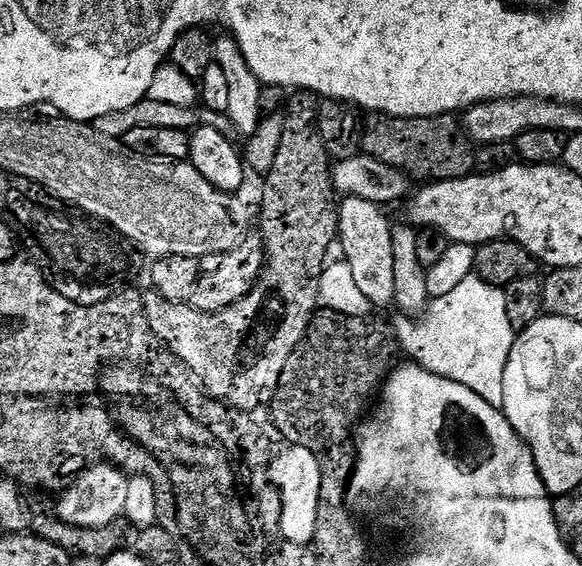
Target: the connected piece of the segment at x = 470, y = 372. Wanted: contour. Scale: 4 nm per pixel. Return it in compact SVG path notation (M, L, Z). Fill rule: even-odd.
M473 274L462 278L450 294L435 297L419 319L408 314L397 317L394 331L403 355L408 355L405 357L474 390L486 402L503 405L506 362L518 335L510 326L510 318L506 318L504 289L490 286Z

